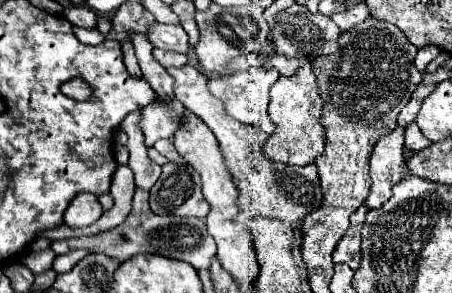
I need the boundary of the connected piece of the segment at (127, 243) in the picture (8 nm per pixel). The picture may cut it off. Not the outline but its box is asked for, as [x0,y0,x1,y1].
[50,187,216,269]

